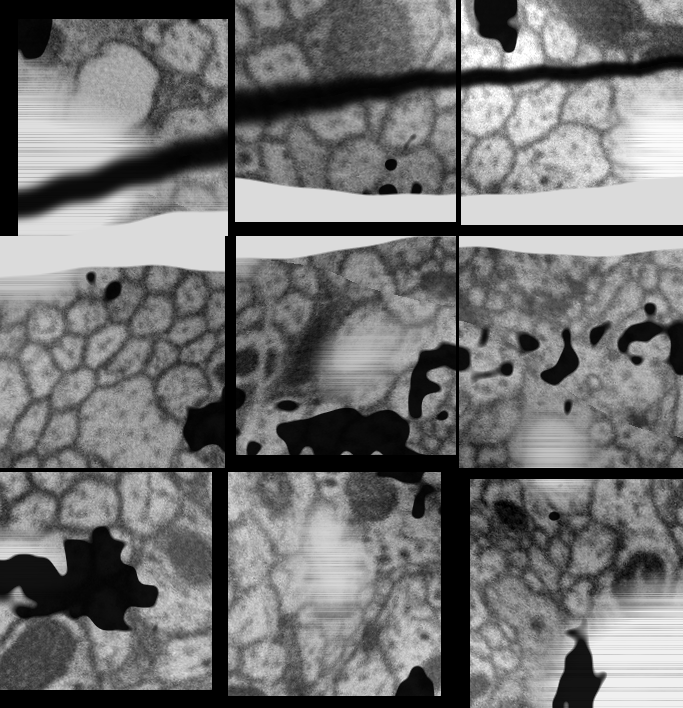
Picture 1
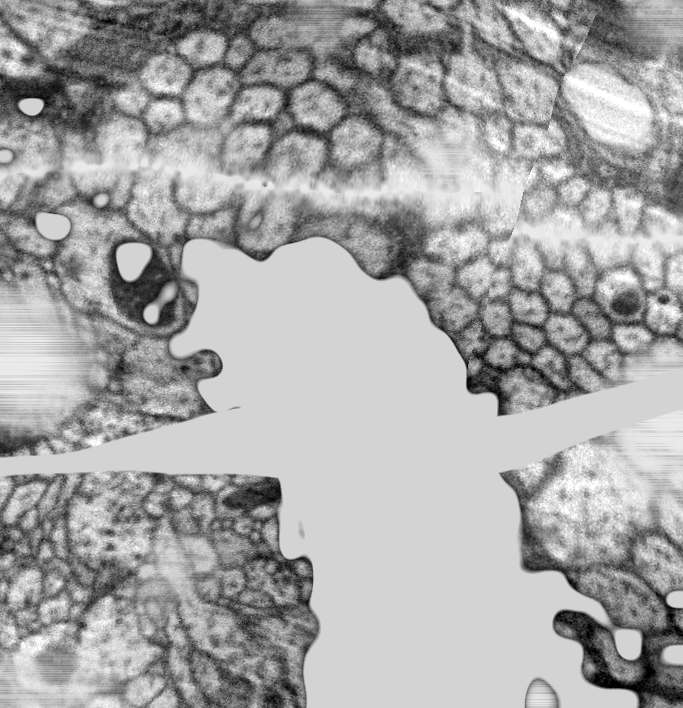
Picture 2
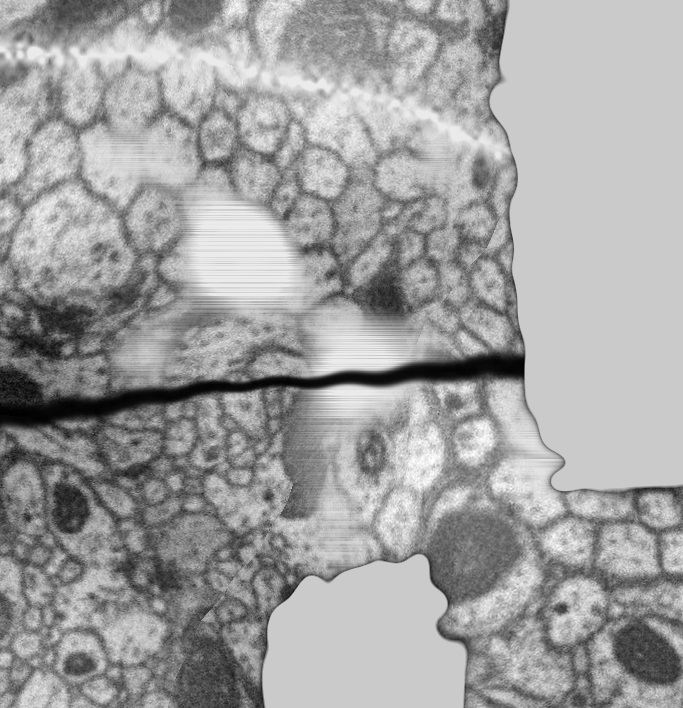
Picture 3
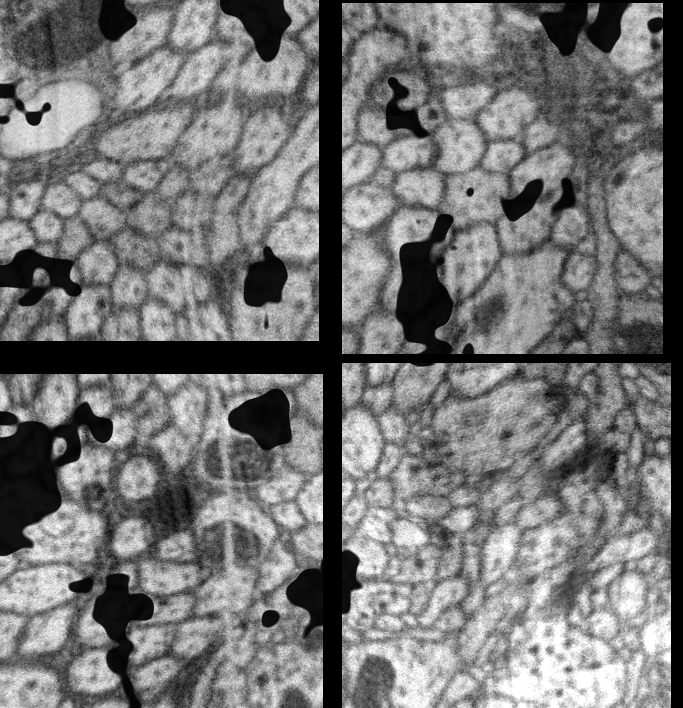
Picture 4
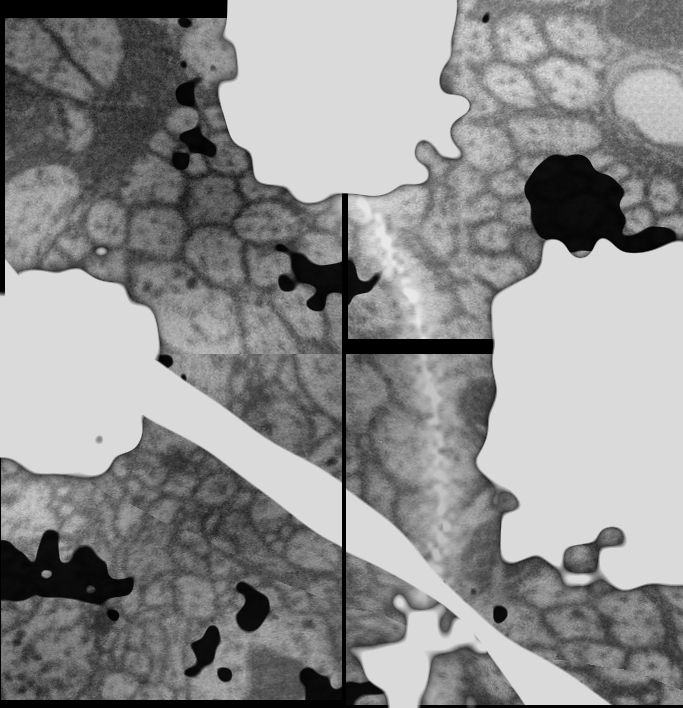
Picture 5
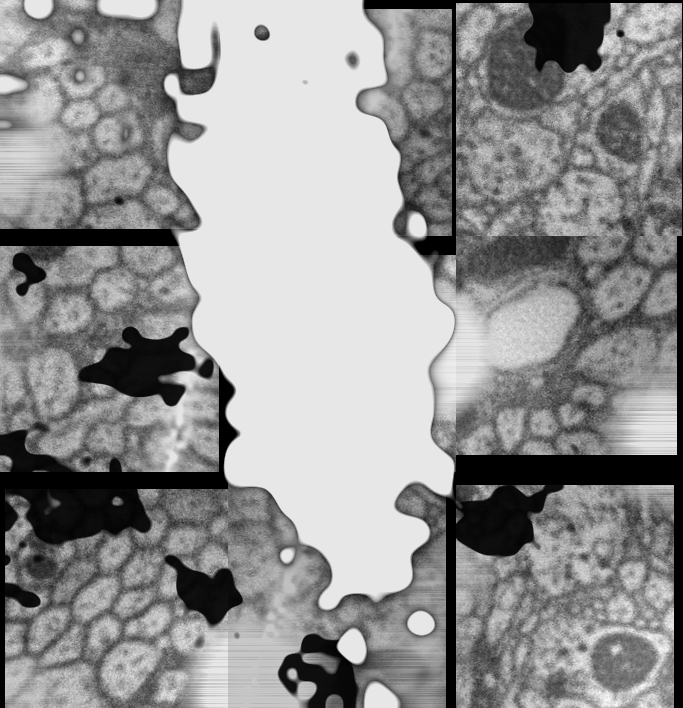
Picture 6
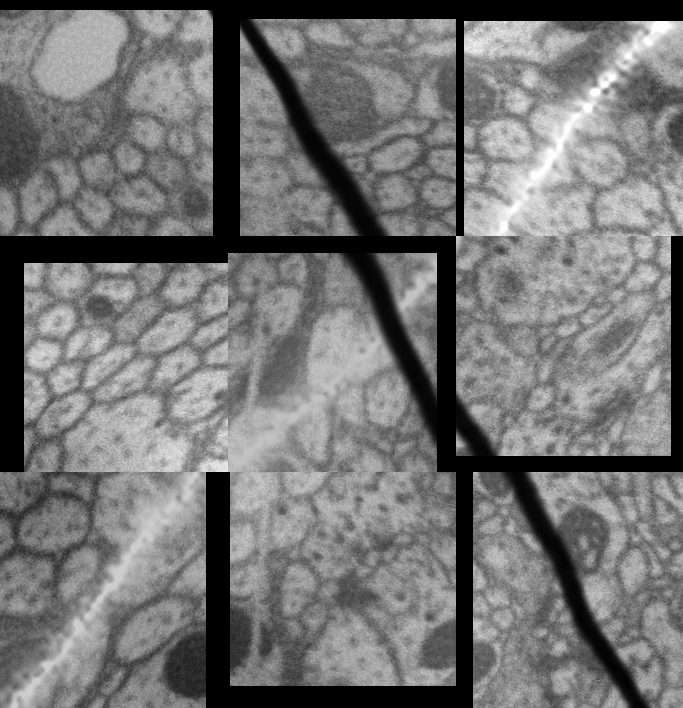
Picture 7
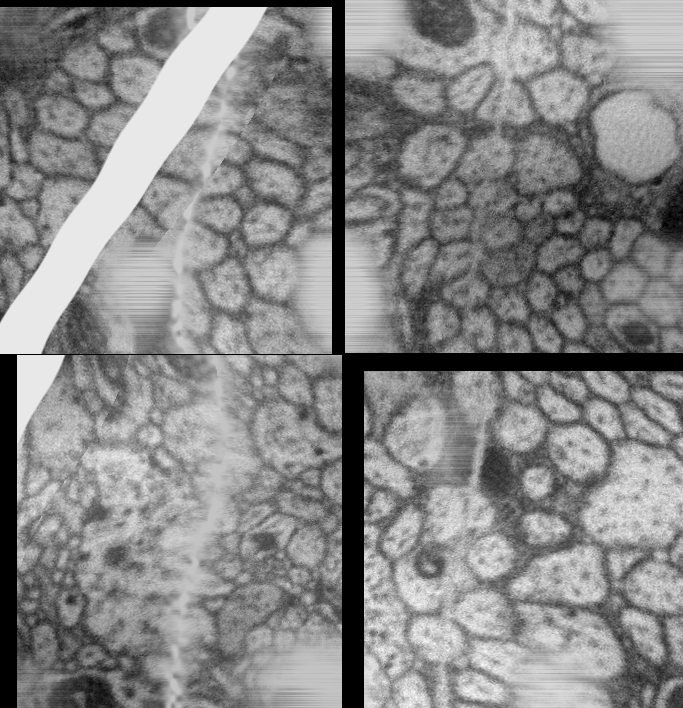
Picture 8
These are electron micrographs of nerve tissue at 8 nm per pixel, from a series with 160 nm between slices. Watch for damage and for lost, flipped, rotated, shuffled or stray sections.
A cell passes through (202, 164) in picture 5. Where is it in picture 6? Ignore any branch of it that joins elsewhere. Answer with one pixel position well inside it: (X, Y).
(82, 115)

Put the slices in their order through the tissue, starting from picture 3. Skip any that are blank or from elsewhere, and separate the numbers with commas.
3, 1, 7, 8, 6, 2, 4, 5

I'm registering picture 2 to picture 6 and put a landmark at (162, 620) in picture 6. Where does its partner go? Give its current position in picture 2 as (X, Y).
(491, 343)

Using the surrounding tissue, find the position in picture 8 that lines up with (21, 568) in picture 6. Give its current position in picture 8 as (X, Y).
(666, 346)

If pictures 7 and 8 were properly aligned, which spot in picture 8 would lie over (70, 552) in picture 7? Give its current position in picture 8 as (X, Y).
(642, 603)

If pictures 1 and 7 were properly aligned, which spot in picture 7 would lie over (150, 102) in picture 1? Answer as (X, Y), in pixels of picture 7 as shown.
(128, 44)

